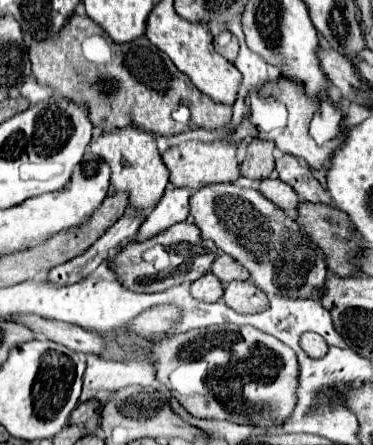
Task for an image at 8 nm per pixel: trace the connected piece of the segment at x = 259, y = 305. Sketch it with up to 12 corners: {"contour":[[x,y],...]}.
{"contour":[[246,280],[226,284],[222,300],[238,314],[262,312],[266,294]]}

